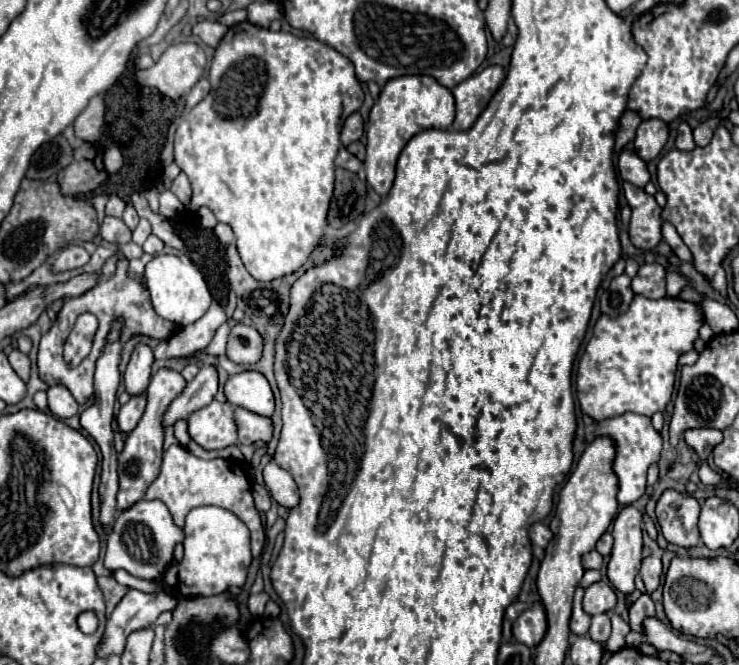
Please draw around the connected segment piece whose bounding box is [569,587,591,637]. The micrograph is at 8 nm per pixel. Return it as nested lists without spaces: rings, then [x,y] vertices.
[[[577,587],[575,597],[573,597],[573,615],[571,615],[571,621],[569,621],[569,629],[571,629],[573,635],[579,635],[579,637],[587,635],[589,625],[591,625],[591,617],[581,607],[581,599],[583,599],[583,589]]]

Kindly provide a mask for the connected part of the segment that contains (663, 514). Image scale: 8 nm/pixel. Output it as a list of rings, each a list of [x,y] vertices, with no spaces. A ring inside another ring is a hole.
[[[665,491],[657,501],[657,521],[665,539],[673,545],[695,547],[699,541],[697,519],[699,519],[699,503],[691,495]]]

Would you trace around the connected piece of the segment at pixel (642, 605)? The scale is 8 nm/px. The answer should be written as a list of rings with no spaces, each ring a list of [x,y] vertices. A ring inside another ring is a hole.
[[[643,593],[631,607],[629,611],[629,627],[633,631],[643,633],[643,619],[645,617],[653,617],[655,615],[655,605],[651,601],[651,597],[647,593]]]

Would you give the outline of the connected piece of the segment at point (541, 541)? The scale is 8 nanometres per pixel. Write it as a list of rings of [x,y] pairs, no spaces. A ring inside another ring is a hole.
[[[535,523],[535,525],[531,525],[531,529],[529,529],[529,537],[531,537],[531,543],[533,543],[535,547],[547,547],[547,543],[549,543],[551,537],[553,537],[553,533],[551,533],[551,529],[549,529],[547,525]]]

